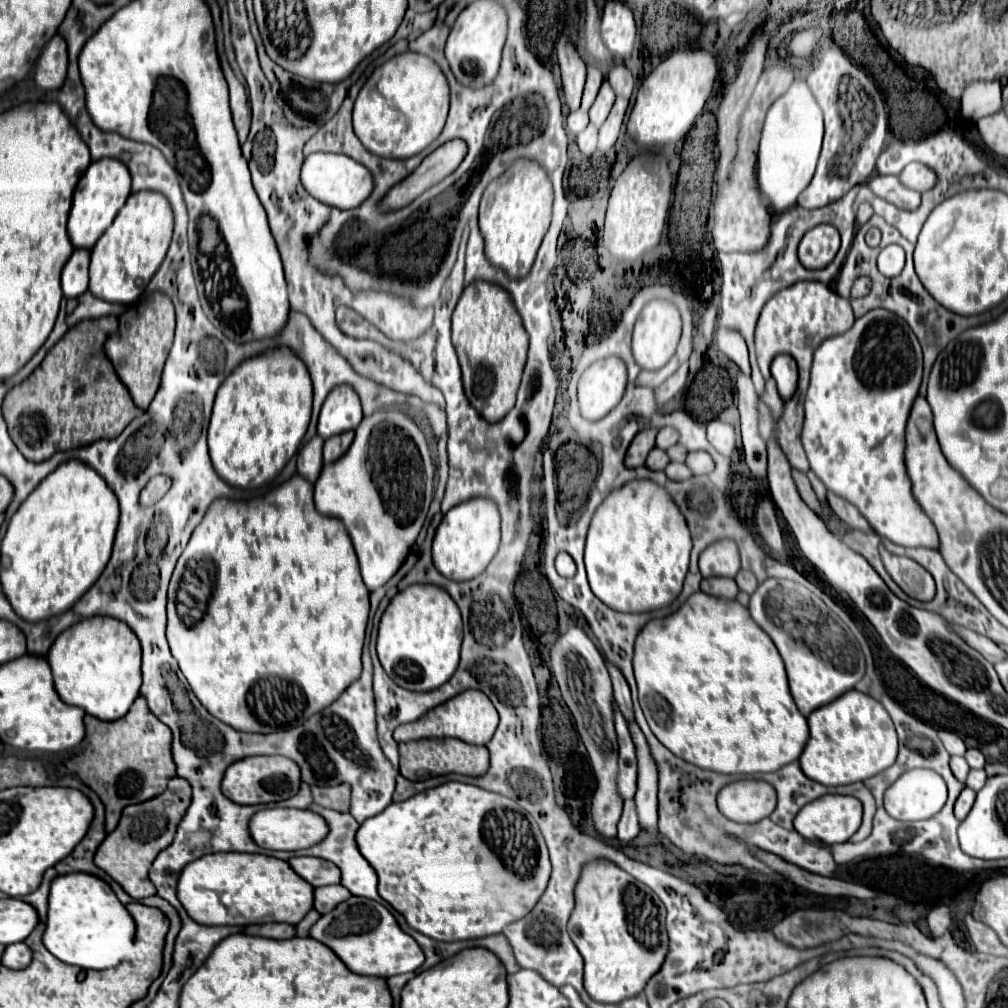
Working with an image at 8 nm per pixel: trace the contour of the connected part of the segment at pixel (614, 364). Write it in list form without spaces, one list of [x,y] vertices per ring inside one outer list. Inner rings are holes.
[[[618,357],[592,363],[578,381],[580,413],[588,421],[608,415],[622,399],[626,389],[626,365]]]

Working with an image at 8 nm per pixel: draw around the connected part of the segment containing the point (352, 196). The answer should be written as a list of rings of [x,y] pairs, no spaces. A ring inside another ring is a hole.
[[[310,153],[304,163],[302,163],[302,185],[304,189],[316,197],[318,201],[330,205],[330,207],[338,207],[338,209],[354,209],[358,207],[358,203],[362,203],[362,199],[366,199],[366,195],[370,195],[372,191],[372,175],[370,171],[350,159],[348,155],[342,153]]]

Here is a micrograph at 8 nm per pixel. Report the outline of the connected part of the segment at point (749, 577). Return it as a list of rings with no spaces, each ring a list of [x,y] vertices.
[[[738,571],[738,575],[734,579],[736,579],[738,589],[744,591],[744,593],[748,593],[748,595],[752,595],[756,591],[756,587],[758,587],[756,577],[750,571]]]

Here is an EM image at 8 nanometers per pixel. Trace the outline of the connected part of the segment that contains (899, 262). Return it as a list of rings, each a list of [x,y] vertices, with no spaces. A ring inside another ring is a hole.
[[[888,245],[878,255],[878,271],[884,277],[896,277],[900,275],[904,267],[904,249],[898,245]]]

